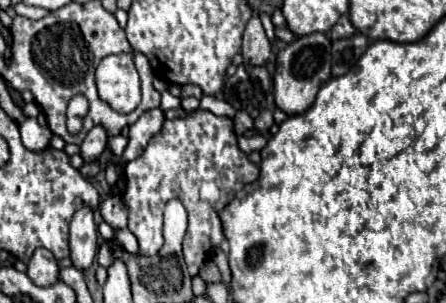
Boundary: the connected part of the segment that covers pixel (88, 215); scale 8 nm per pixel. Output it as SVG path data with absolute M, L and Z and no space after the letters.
M89 206L79 208L71 220L71 260L73 266L85 270L93 264L97 254L97 226L93 220L93 210Z

